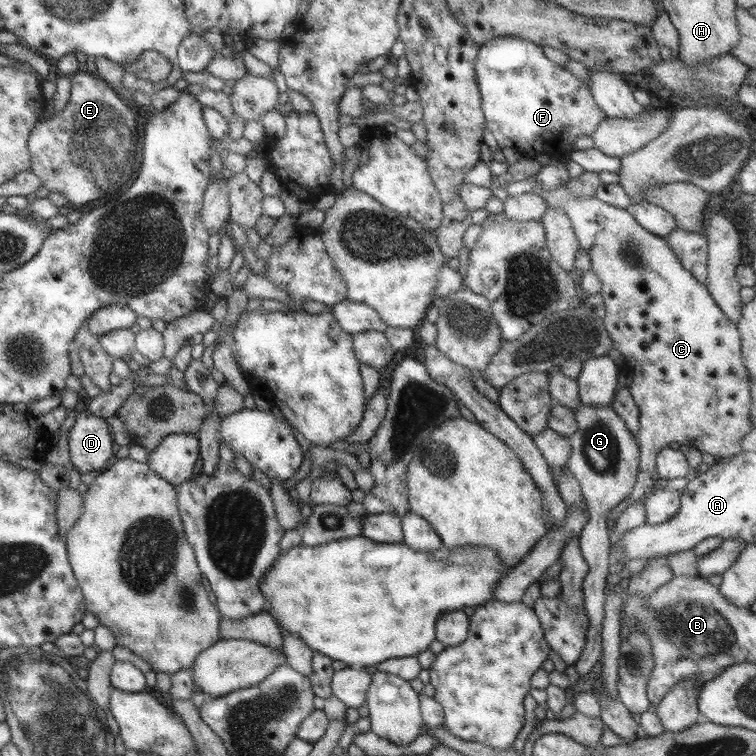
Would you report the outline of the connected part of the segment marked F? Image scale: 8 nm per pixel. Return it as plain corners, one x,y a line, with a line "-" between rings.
504,36
504,37
497,37
494,38
493,40
490,40
488,42
485,42
484,44
481,45
476,62
475,62
475,71
476,71
476,78
478,81
478,86
479,86
479,91
481,94
481,107
486,119
486,127
492,134
495,136
499,146
503,149
504,147
508,146
508,148
515,148
518,152
521,153
522,157
528,157
532,156
535,157
536,155
540,154
546,154
549,155
550,157
553,158
558,158
561,160
565,160
567,156
573,151
572,146
574,146
574,142
576,142
576,139
579,136
592,136
593,132
596,130
596,127
602,122
607,117
607,114
595,103
594,97
592,96
592,93
590,92
589,85
587,81
584,79
584,77
579,77
575,74
572,74
571,72
568,72
562,65
559,65
557,62
552,62
545,54
544,51
542,50
542,46
539,44
536,44
535,42
530,42
528,40
524,40
522,38
518,37
512,37
512,36

